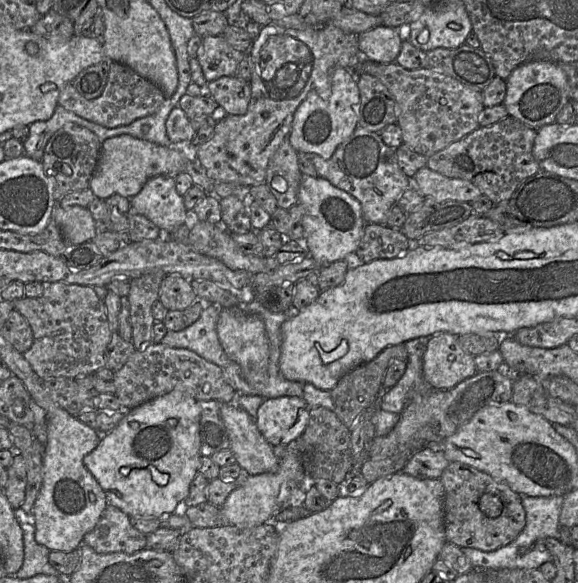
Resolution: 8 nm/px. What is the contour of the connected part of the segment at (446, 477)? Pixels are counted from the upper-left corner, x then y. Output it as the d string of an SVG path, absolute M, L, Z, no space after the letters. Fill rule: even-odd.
M450 462L440 478L444 487L444 527L447 542L459 548L473 548L484 552L495 551L514 541L526 524L522 497L509 486L484 472L459 462ZM484 493L499 498L502 510L495 518L487 517L478 502Z

